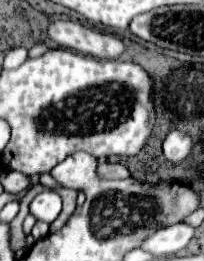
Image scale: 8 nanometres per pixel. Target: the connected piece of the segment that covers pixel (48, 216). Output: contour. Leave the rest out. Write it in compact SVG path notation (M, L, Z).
M46 190L46 192L38 194L30 202L30 214L40 222L52 224L58 218L60 210L62 210L62 198L60 198L60 194L56 194L52 190Z

